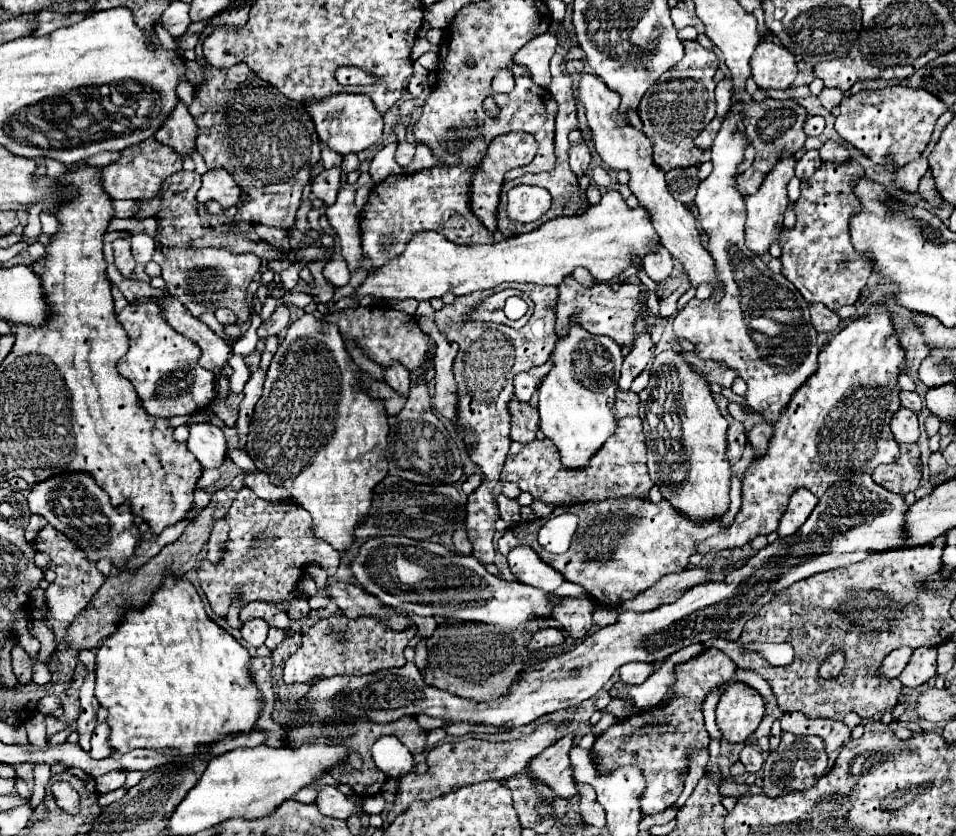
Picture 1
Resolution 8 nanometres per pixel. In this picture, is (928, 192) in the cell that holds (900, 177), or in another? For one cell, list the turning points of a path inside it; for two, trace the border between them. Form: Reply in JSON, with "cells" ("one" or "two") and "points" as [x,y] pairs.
{"cells":"two","points":[[918,191],[921,178],[928,171],[930,171]]}

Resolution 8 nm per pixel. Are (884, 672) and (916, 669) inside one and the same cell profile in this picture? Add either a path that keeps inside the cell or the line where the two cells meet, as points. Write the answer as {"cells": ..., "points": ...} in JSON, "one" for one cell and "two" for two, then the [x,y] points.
{"cells":"two","points":[[898,678],[899,674],[901,674],[901,672],[905,669],[905,666],[907,666],[907,664],[909,663],[912,653],[914,652],[914,649]]}

